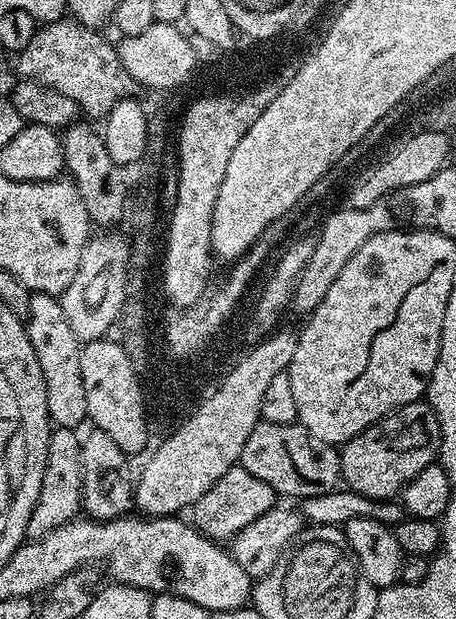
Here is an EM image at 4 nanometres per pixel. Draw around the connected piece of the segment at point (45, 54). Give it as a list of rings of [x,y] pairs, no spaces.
[[[73,20],[46,22],[38,29],[28,48],[16,55],[16,73],[19,79],[46,85],[71,97],[83,115],[91,114],[99,120],[105,119],[118,101],[131,97],[136,90],[134,78],[128,76],[112,42],[110,46],[102,32]]]

